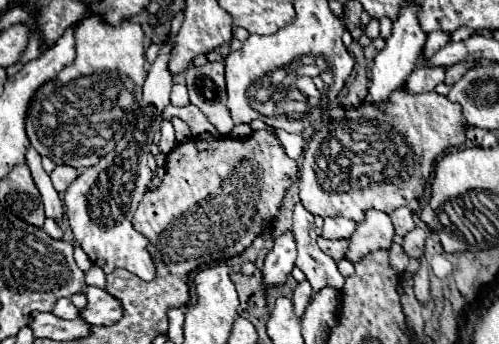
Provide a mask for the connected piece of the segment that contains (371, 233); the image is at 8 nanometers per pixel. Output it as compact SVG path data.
M371 208L365 212L365 220L357 224L353 236L349 238L349 248L343 258L355 264L369 252L389 248L393 242L393 234L395 232L391 218L385 212L377 212Z

